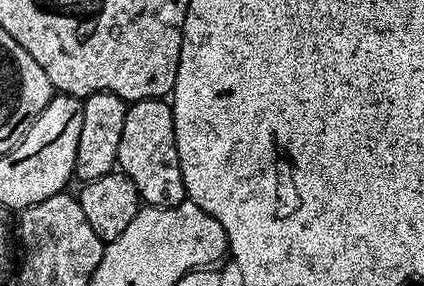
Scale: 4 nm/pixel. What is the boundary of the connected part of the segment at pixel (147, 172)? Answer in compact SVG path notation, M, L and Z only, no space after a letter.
M166 100L136 101L128 108L125 127L121 130L117 165L129 179L133 179L133 187L137 187L140 202L148 206L168 209L188 200L177 155L175 124L171 106Z

